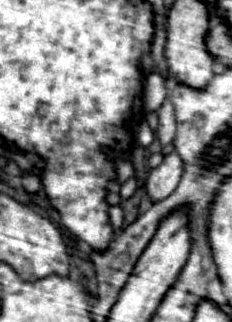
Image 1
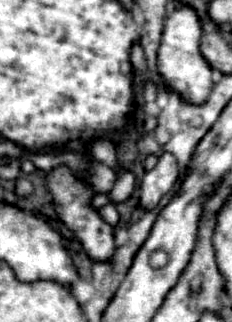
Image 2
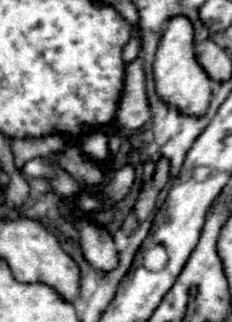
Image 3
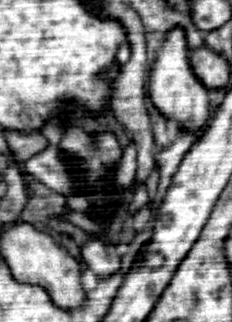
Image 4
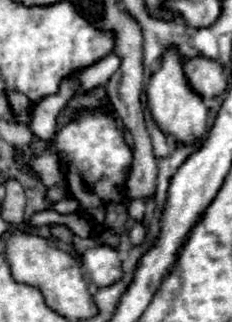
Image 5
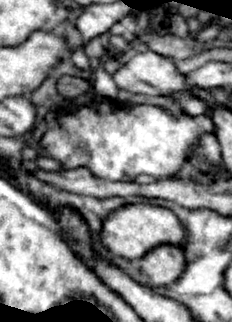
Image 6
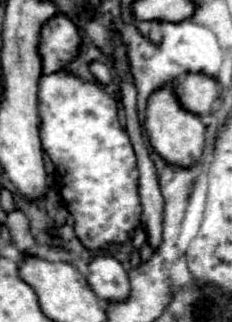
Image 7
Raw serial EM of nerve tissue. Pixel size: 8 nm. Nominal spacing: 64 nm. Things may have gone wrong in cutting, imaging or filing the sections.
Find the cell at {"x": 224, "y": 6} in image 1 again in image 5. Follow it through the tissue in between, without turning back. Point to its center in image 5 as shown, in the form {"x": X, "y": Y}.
{"x": 200, "y": 10}

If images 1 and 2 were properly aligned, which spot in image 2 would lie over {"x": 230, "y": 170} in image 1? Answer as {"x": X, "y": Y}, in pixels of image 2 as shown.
{"x": 230, "y": 170}

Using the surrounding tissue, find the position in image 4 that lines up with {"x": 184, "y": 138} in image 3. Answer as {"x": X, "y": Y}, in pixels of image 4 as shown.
{"x": 184, "y": 138}

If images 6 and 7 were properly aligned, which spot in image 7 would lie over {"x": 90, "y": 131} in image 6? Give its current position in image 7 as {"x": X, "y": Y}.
{"x": 95, "y": 195}

